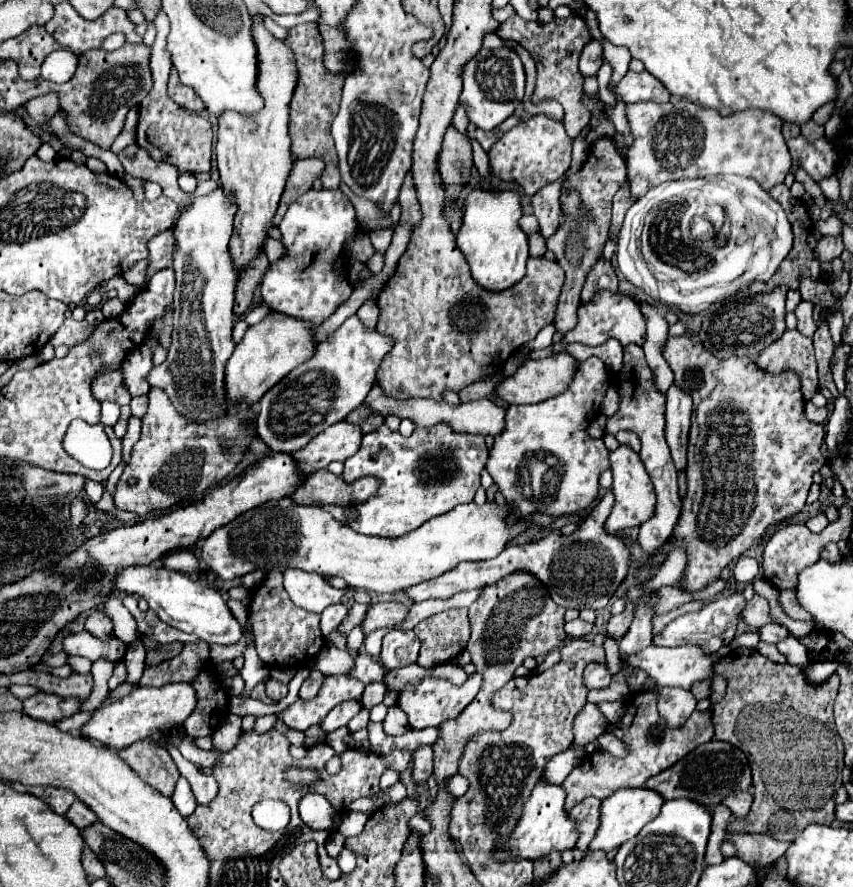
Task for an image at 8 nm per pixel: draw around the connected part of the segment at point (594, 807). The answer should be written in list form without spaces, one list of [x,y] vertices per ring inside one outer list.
[[[585,798],[573,810],[569,810],[569,816],[579,822],[577,848],[583,850],[583,852],[589,848],[589,842],[593,840],[593,834],[597,832],[597,826],[601,824],[599,822],[599,814],[601,814],[599,808],[601,808],[599,798]]]

